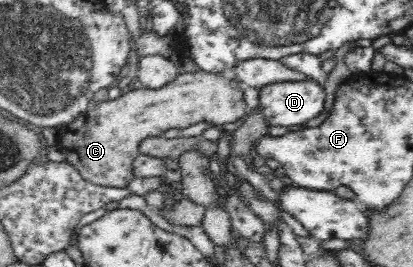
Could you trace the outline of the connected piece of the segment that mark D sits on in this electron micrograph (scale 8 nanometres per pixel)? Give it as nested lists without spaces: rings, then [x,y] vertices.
[[[315,80],[283,81],[259,88],[258,107],[261,108],[261,114],[269,125],[298,128],[306,121],[317,117],[323,111],[323,105],[325,105],[325,91],[323,85]]]

